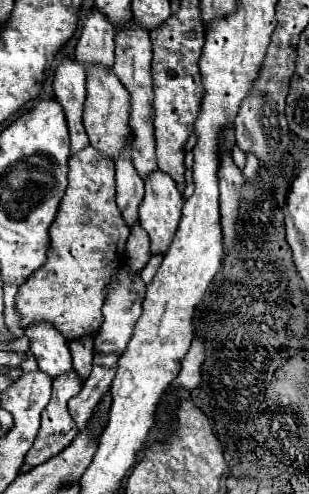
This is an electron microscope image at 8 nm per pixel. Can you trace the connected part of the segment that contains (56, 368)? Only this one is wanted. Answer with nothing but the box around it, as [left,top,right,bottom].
[25,323,73,379]

